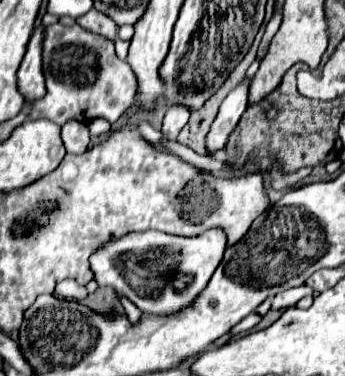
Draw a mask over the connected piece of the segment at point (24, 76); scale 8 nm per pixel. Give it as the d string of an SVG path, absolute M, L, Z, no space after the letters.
M38 26L30 38L24 62L18 70L18 88L28 98L28 102L34 102L46 94L42 74L42 40L44 40L44 26Z

